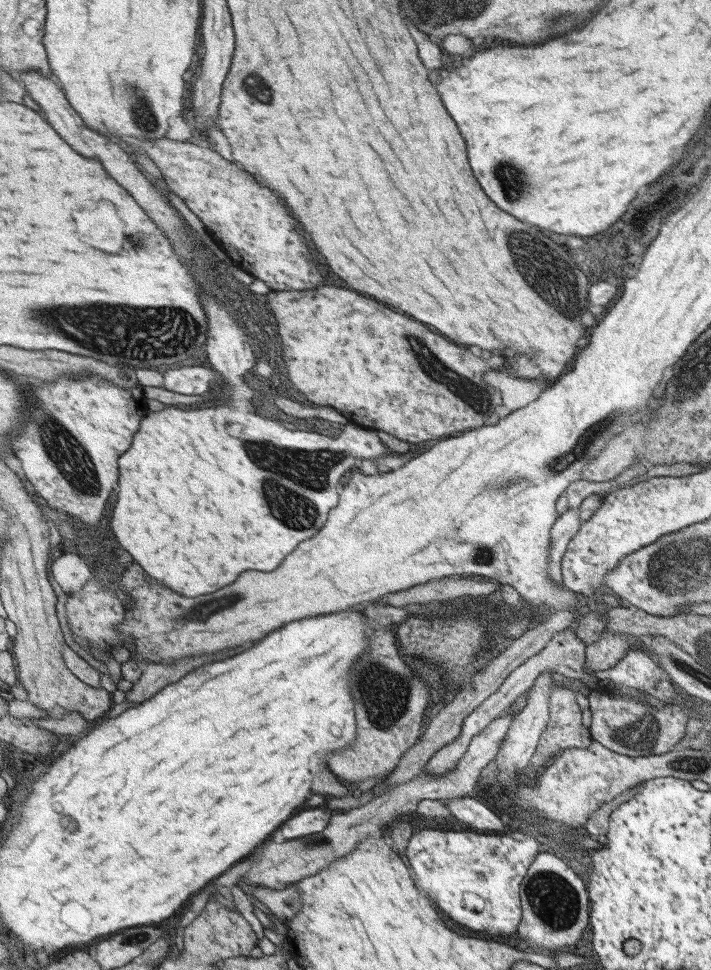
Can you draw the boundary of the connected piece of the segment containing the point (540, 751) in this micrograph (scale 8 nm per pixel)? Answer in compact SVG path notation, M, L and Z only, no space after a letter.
M553 687L549 696L548 726L541 731L533 757L529 758L526 766L533 772L543 764L543 760L558 755L559 750L585 748L591 742L589 732L581 724L573 692L565 687Z

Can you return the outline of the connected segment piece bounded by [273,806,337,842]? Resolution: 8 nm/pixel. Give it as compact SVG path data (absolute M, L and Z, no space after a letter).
M323 808L315 810L303 810L301 814L295 814L291 820L287 820L275 834L275 842L285 842L291 839L301 838L310 834L320 833L329 827L335 811Z

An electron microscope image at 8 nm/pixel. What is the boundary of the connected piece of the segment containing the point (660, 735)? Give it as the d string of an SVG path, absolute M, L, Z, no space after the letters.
M665 704L661 708L653 708L649 714L657 724L657 734L651 744L649 752L658 755L672 750L673 745L685 736L685 724L688 720L687 714L683 713L677 704Z

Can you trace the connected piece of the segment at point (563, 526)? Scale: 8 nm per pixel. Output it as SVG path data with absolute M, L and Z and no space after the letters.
M569 508L560 514L556 522L551 526L548 545L548 578L553 580L553 582L562 582L560 561L569 540L577 532L579 525L581 525L578 515L578 509Z

